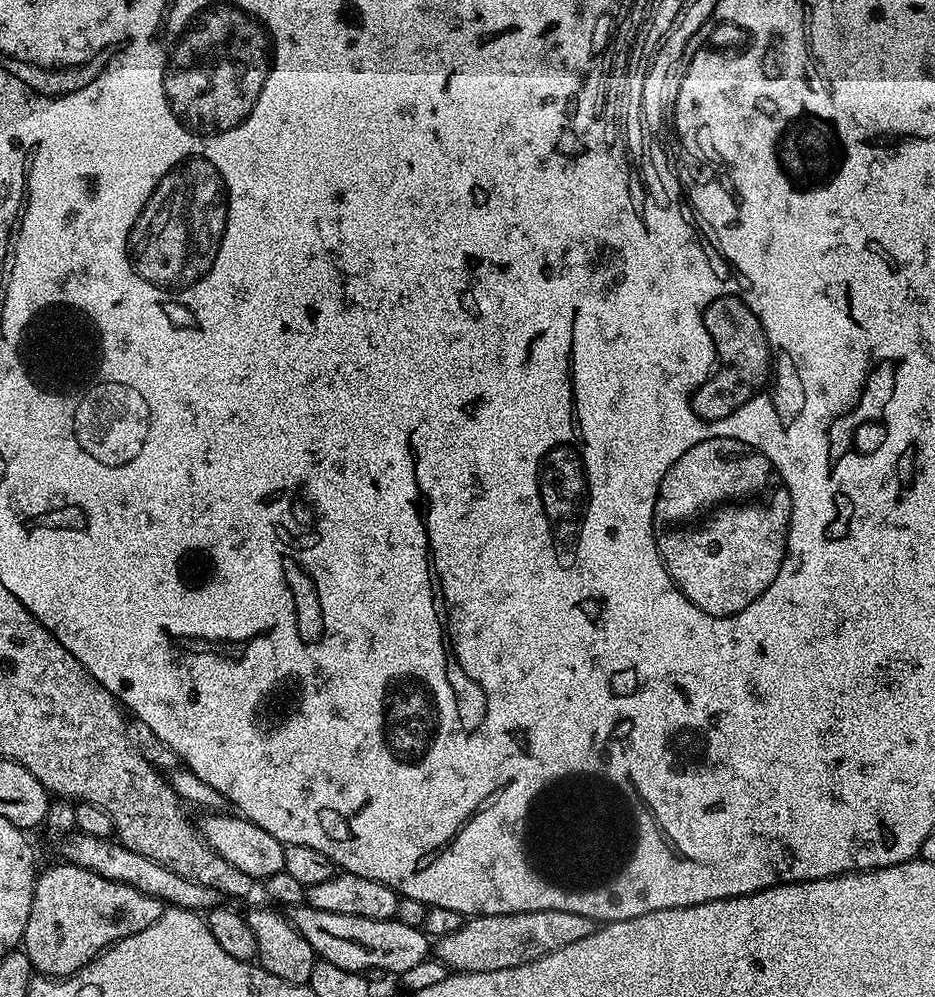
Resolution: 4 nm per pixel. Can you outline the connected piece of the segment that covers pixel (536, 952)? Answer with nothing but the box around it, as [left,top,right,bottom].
[438,910,597,974]

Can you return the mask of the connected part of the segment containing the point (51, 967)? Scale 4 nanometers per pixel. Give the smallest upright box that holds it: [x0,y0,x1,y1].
[22,862,162,978]

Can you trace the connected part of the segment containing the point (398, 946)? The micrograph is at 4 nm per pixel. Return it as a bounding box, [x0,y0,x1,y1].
[290,902,429,974]

